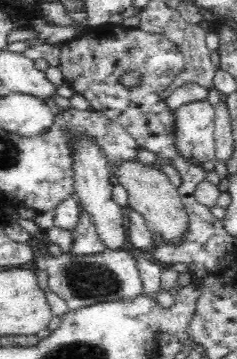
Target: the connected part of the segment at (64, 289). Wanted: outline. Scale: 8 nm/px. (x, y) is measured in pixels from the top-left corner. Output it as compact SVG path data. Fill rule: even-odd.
M129 249L121 252L74 258L64 253L61 256L35 258L36 266L50 274L48 286L60 296L67 306L76 311L80 308L108 302L134 302L143 294L143 280L138 268L137 256Z

